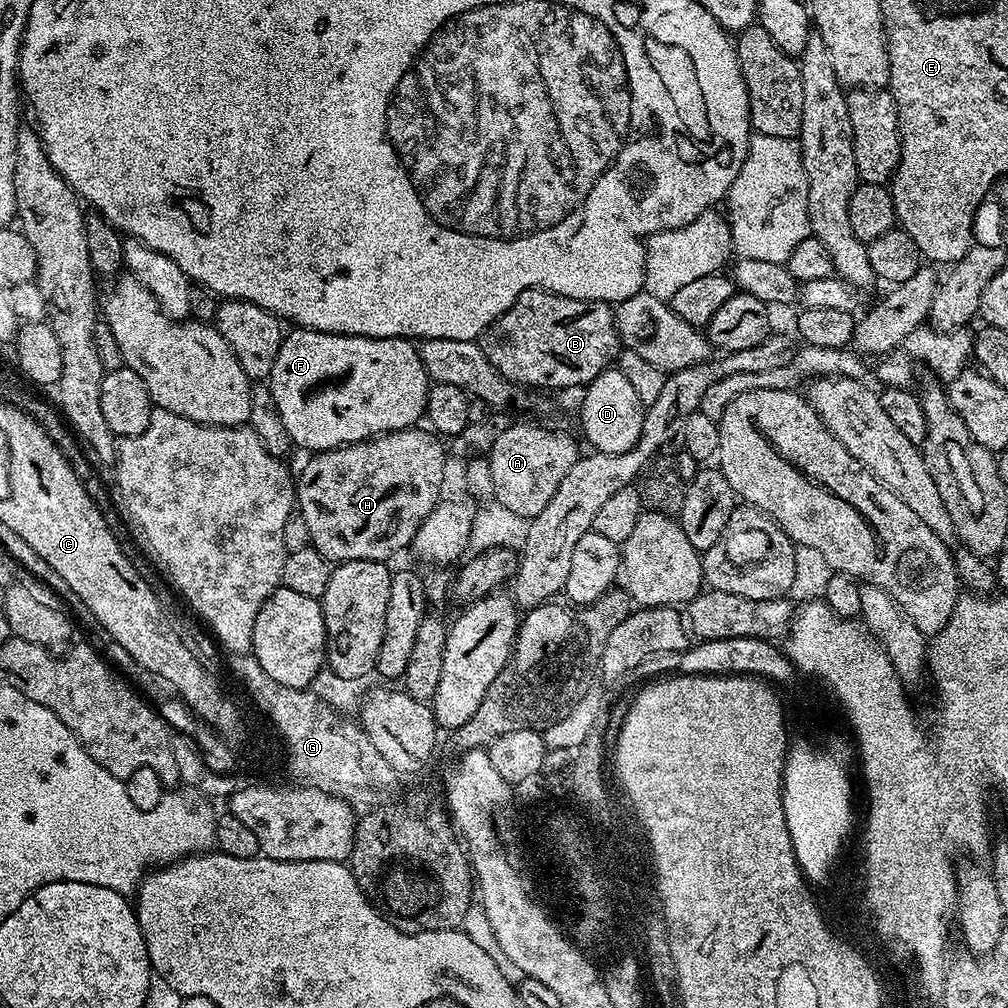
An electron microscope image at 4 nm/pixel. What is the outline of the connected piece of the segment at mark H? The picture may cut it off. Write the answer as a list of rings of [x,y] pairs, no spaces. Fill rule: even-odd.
[[[413,426],[309,455],[309,460],[305,462],[300,476],[298,472],[294,483],[298,511],[306,522],[311,547],[317,548],[329,562],[384,562],[389,559],[387,556],[403,548],[405,551],[411,545],[418,526],[442,499],[440,491],[444,488],[444,471],[448,468],[448,456],[444,453],[443,443],[445,441],[427,427]]]

